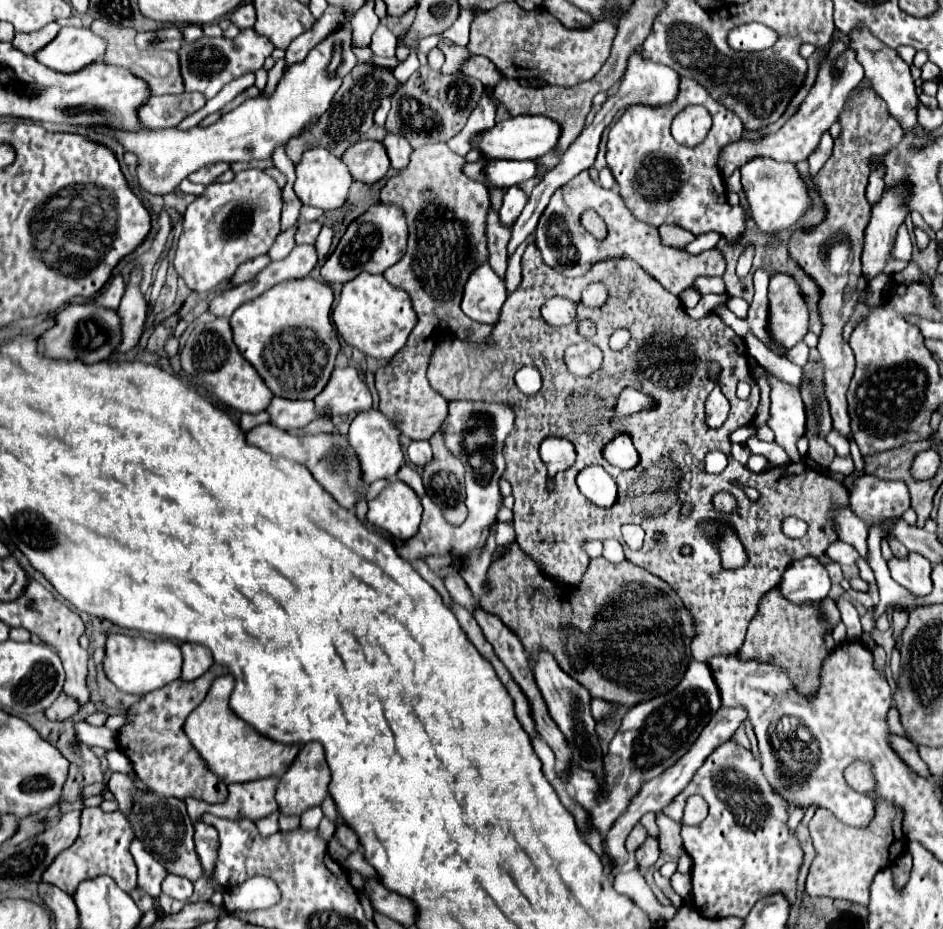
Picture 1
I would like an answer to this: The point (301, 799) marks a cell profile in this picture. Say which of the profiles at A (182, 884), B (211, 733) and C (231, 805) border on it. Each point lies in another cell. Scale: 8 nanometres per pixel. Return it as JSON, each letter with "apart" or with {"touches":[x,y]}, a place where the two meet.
{"A":"apart","B":{"touches":[292,762]},"C":{"touches":[275,795]}}

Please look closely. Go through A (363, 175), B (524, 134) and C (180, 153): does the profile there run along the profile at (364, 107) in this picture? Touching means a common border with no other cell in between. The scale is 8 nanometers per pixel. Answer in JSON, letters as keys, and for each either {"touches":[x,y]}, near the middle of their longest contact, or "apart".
{"A":{"touches":[350,146]},"B":"apart","C":{"touches":[332,96]}}

